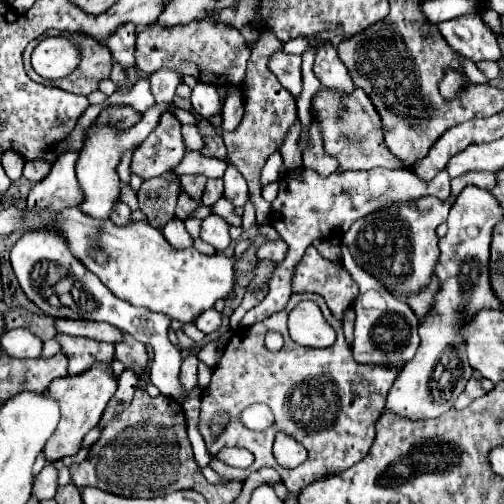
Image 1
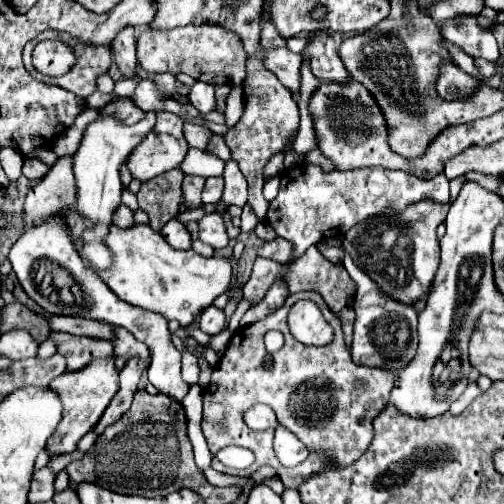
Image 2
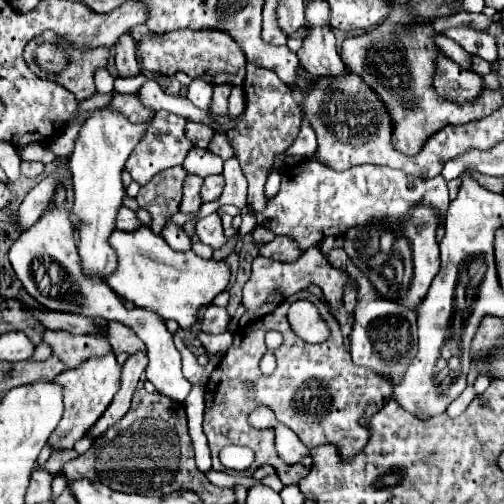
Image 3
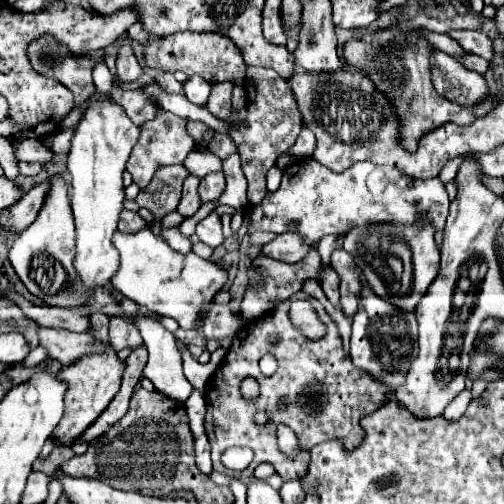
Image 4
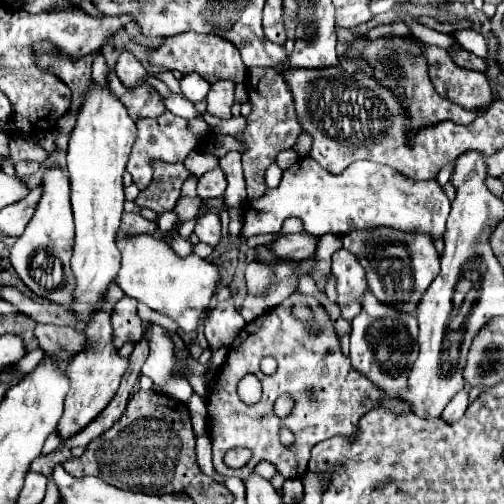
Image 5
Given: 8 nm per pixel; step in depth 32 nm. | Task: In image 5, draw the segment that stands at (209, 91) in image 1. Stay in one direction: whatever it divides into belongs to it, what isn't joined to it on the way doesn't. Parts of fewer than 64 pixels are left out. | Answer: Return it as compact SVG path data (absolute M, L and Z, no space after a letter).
M190 72L190 74L184 74L180 78L180 92L184 94L184 98L188 98L190 102L198 102L198 100L204 100L206 94L210 90L210 84L198 76L196 72Z

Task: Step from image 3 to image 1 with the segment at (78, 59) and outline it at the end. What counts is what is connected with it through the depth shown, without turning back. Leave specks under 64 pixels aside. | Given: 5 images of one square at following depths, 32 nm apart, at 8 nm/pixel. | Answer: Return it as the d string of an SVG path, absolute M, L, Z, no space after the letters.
M82 38L80 42L76 40L76 44L82 50L80 64L70 76L64 76L64 78L58 78L58 80L48 80L48 78L42 78L34 72L31 64L32 48L28 46L23 53L24 68L28 72L28 76L34 82L40 82L40 84L46 84L46 86L60 86L62 90L72 92L72 94L80 94L80 96L88 96L90 92L98 90L98 80L110 76L112 54L108 52L106 46L96 44L90 38Z

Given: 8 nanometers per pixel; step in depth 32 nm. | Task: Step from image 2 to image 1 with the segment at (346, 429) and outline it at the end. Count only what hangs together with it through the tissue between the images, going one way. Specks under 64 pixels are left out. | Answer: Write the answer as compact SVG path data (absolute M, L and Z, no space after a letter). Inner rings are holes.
M292 294L284 310L268 316L262 322L256 322L254 326L238 328L234 332L234 338L230 338L230 342L226 344L218 366L212 370L212 382L202 390L200 432L212 456L216 456L216 452L224 446L248 448L256 456L248 472L254 472L262 466L272 466L280 472L280 478L290 492L300 492L302 486L324 478L326 474L342 472L368 454L368 448L374 440L374 422L386 406L386 398L396 380L396 374L396 368L356 364L350 346L344 340L342 324L340 320L334 320L326 302L316 294ZM300 300L314 300L320 306L326 322L336 330L336 342L332 346L306 348L290 338L286 318ZM268 330L278 330L284 336L282 350L266 350L264 334ZM326 382L330 382L328 388L324 386ZM254 402L264 402L274 412L274 426L264 432L248 430L240 422L242 410L246 410ZM220 412L228 414L228 424L216 436L210 428L210 422L212 416ZM278 430L292 434L300 444L304 444L304 448L308 450L308 460L304 464L286 470L276 462L272 454L272 442Z

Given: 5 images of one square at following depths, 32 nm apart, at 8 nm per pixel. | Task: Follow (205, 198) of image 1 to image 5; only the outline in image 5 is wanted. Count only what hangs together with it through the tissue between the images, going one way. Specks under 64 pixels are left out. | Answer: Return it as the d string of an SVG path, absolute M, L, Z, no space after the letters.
M214 168L198 178L198 196L200 198L218 198L226 190L226 176L222 168Z

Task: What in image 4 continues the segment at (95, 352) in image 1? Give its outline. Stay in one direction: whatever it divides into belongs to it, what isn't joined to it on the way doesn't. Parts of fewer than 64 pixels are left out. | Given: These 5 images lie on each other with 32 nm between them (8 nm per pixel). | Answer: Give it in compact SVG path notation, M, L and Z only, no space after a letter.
M38 326L38 338L40 346L48 350L50 358L60 360L64 366L72 364L84 354L98 352L98 342L92 340L92 336L78 334L78 332L68 332L66 328L46 328Z

